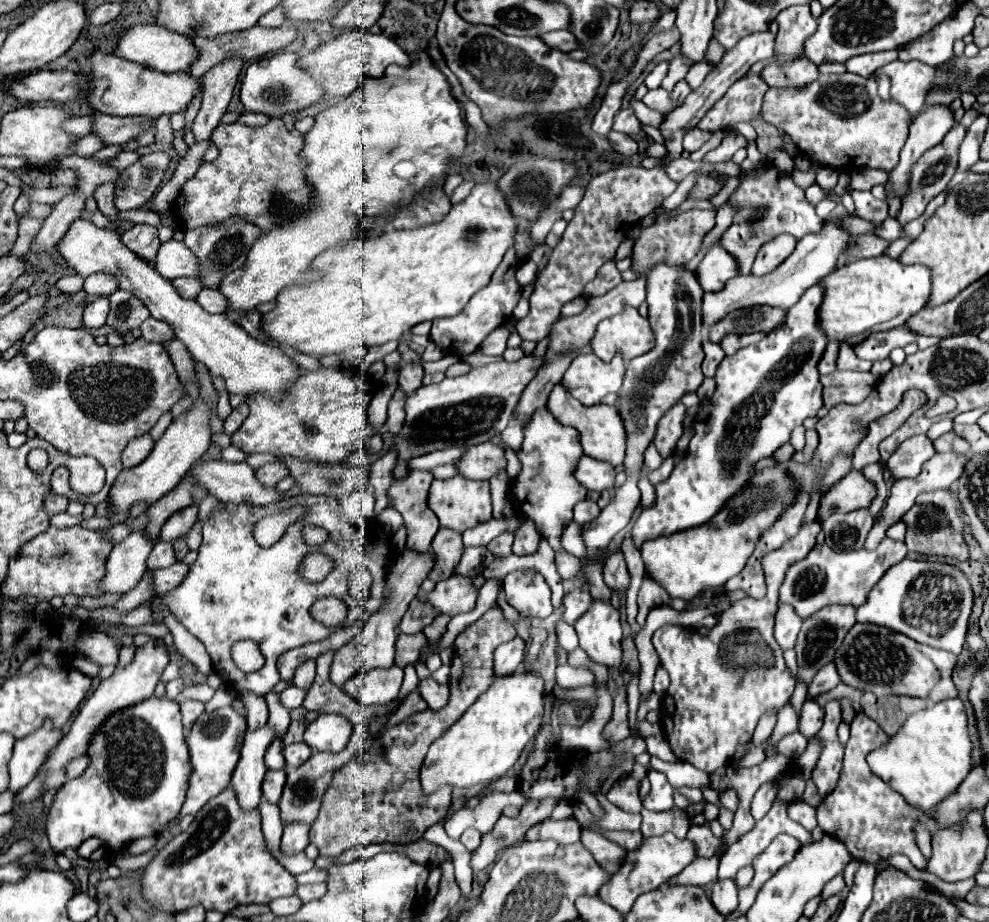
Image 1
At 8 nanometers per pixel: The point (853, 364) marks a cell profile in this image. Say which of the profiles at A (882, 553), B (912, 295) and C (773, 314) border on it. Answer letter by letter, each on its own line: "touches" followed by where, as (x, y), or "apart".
A: apart
B: touches (846, 341)
C: apart

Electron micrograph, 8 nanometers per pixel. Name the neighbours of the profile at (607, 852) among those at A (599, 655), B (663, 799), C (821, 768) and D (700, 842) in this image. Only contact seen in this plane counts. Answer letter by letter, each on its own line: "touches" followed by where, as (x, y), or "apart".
A: apart
B: apart
C: apart
D: apart

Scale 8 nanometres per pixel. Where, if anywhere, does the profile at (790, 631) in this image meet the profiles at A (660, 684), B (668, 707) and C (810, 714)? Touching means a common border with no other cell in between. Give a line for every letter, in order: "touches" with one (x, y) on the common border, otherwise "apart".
A: apart
B: touches (773, 633)
C: apart

